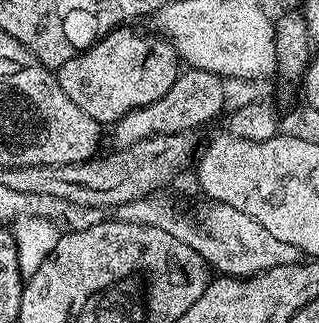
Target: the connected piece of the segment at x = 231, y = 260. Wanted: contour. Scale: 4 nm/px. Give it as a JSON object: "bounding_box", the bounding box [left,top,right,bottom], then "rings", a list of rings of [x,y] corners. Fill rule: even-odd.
{"bounding_box":[113,191,300,277],"rings":[[[154,191],[145,197],[138,197],[132,201],[124,200],[123,204],[114,206],[113,217],[116,221],[148,225],[157,227],[161,231],[169,231],[173,239],[181,239],[181,243],[189,243],[189,247],[193,247],[193,251],[197,251],[197,255],[201,255],[201,259],[205,259],[208,266],[219,275],[253,277],[257,273],[262,273],[264,269],[285,267],[296,264],[300,260],[299,249],[293,247],[293,243],[284,243],[270,231],[265,231],[265,227],[261,227],[261,223],[257,223],[253,215],[245,215],[245,211],[237,211],[237,207],[229,207],[223,201],[202,200],[190,209],[189,206],[182,205],[181,202],[174,201],[171,197],[166,197],[163,191]]]}

